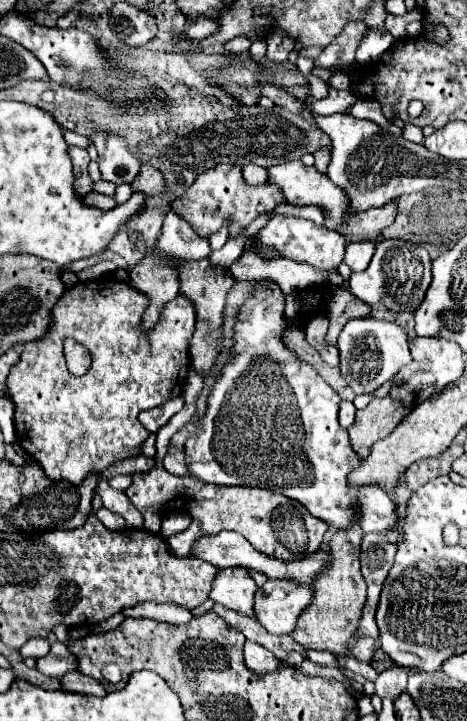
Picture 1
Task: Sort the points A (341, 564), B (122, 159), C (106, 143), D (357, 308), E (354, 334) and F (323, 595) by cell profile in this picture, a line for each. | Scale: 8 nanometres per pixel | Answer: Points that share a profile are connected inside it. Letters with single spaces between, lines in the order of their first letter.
A F
B C
D
E

